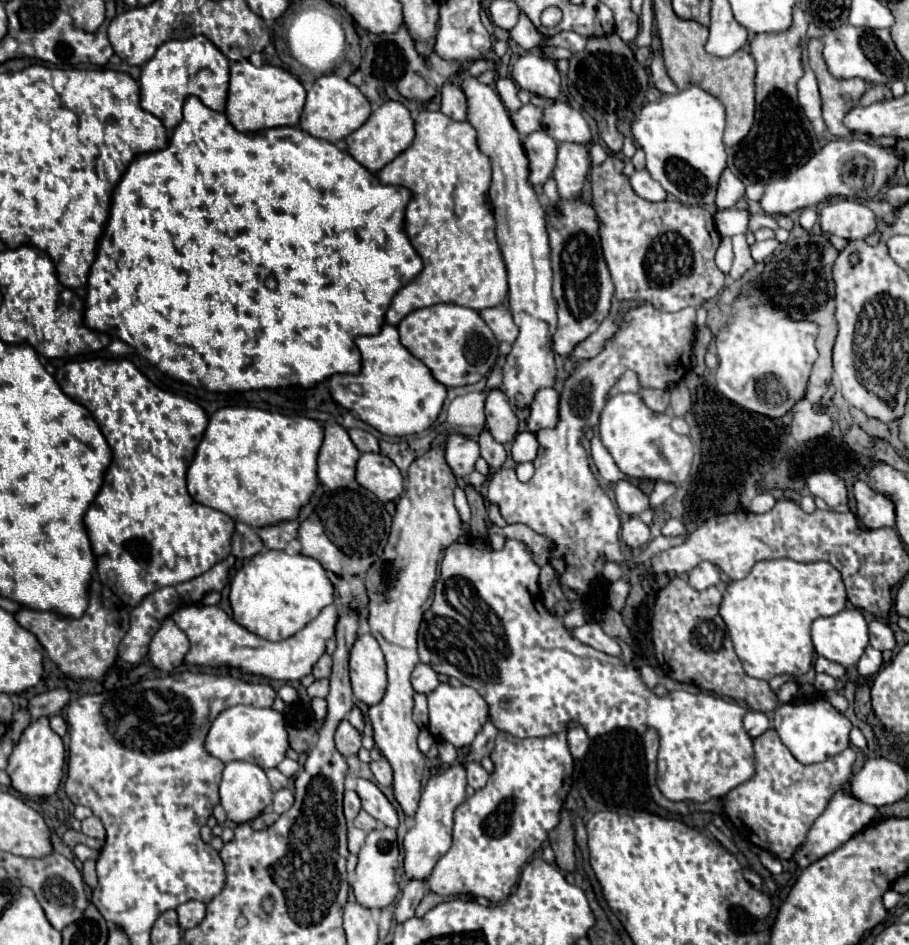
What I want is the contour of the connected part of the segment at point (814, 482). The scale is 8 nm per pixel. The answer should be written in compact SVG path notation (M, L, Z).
M814 473L806 481L810 493L814 497L822 497L828 507L836 507L840 503L848 503L848 489L844 479L840 479L834 473Z

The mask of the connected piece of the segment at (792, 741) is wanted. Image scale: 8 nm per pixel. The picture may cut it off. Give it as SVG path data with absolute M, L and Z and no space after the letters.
M814 699L806 703L784 703L774 711L774 729L778 731L782 743L790 753L804 765L822 763L828 757L842 753L850 747L850 729L852 723L834 709L826 699Z

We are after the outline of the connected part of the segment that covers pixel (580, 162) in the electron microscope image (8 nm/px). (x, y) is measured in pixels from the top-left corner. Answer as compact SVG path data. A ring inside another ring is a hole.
M560 143L558 161L554 167L554 179L562 199L578 199L590 169L590 157L584 145Z

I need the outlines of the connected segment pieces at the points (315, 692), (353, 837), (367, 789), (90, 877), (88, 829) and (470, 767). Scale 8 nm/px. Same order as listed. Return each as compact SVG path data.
M318 679L308 687L308 695L310 697L326 697L328 695L328 679Z
M348 827L348 849L350 849L350 853L356 855L360 851L360 847L364 845L364 839L366 839L364 831L360 831L356 827Z
M358 779L356 793L362 799L362 807L368 815L372 815L376 821L382 821L386 827L398 827L399 818L394 805L386 799L386 795L378 789L376 783Z
M92 859L84 861L82 877L84 877L84 883L86 883L88 887L94 887L94 885L96 885L96 871L94 871L94 861L92 861Z
M94 815L82 819L82 833L88 835L88 837L96 837L96 839L104 839L106 837L102 821L98 817L94 817Z
M472 761L472 763L466 763L466 771L468 771L468 785L472 789L482 789L488 781L488 773L482 769L480 763Z

